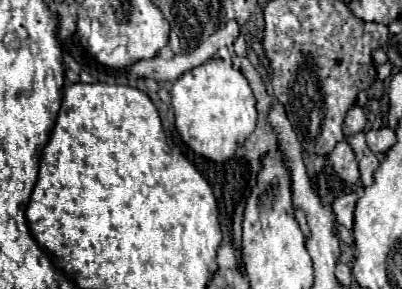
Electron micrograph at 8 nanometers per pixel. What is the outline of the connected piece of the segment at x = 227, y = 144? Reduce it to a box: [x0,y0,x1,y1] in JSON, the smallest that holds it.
[172,57,256,161]

